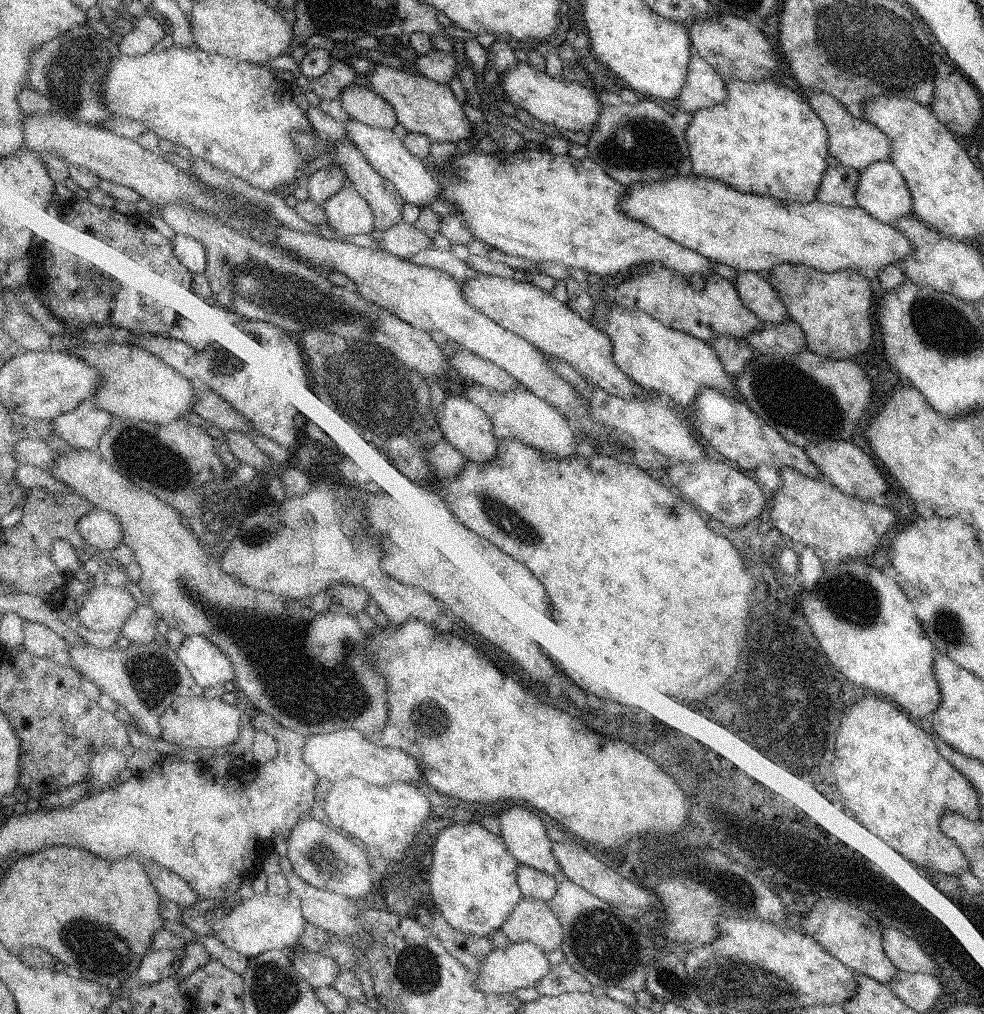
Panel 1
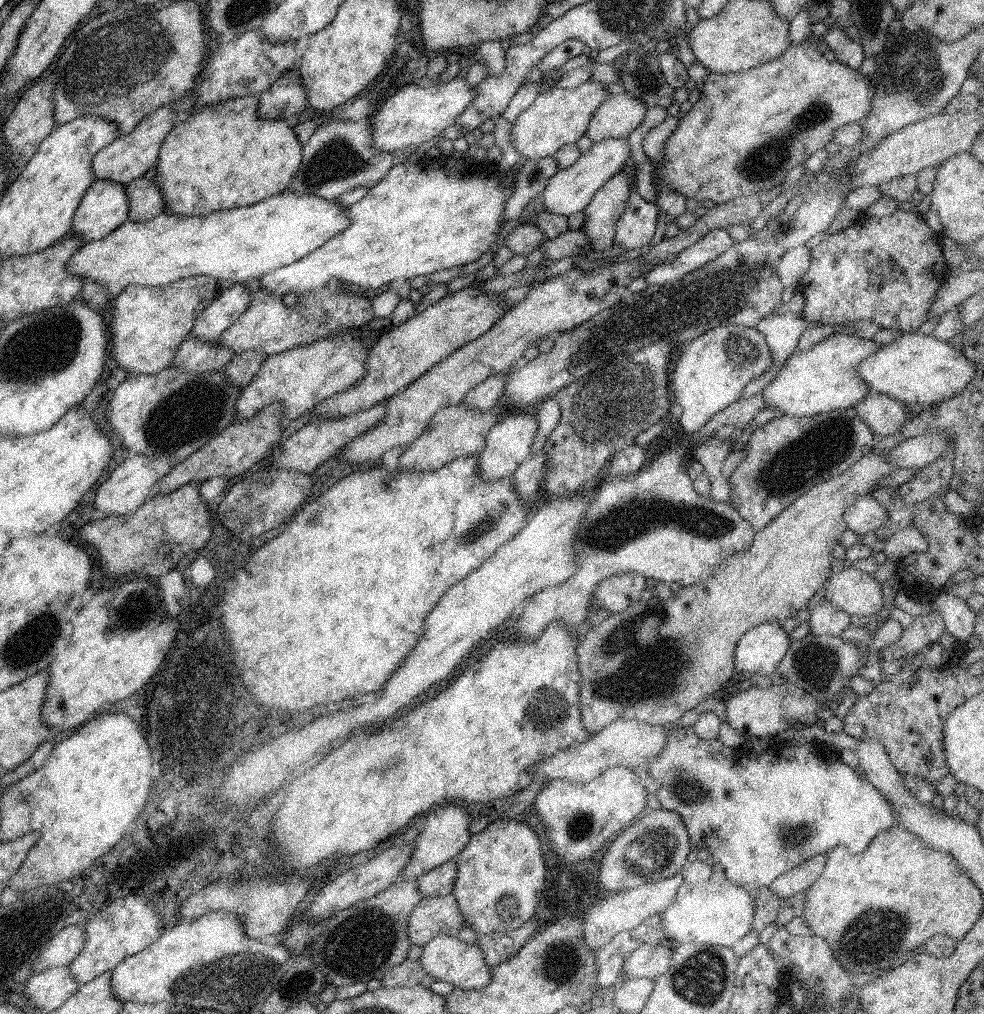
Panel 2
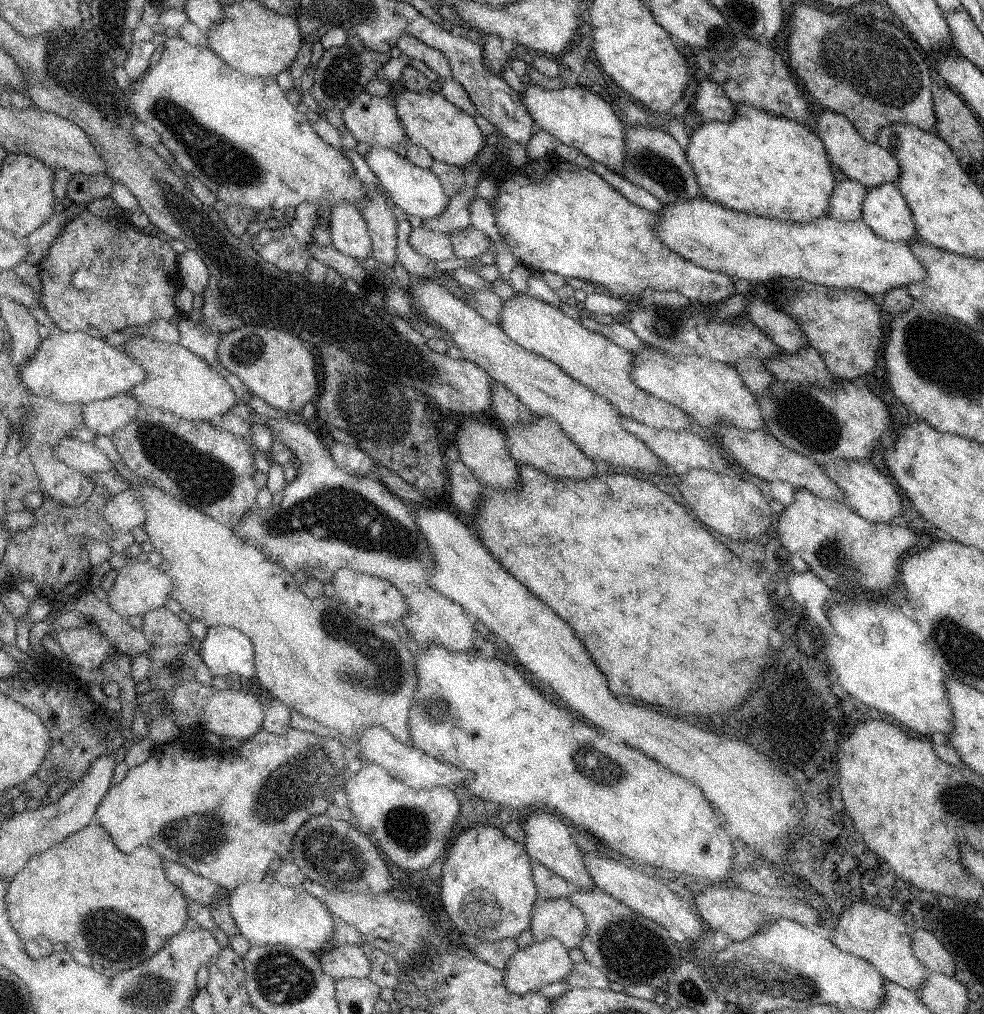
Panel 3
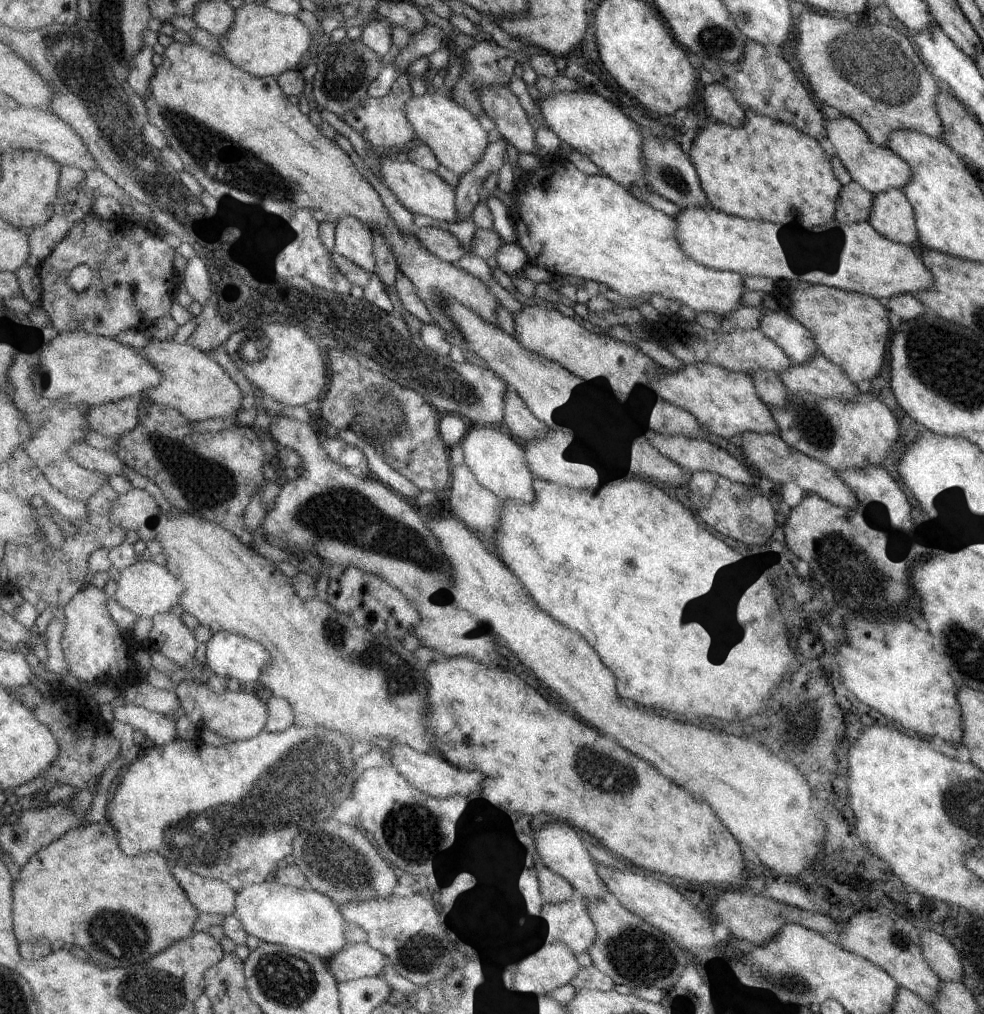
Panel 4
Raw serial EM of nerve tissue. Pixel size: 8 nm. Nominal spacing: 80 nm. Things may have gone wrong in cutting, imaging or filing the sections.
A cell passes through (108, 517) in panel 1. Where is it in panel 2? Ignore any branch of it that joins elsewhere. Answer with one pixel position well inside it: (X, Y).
(864, 514)

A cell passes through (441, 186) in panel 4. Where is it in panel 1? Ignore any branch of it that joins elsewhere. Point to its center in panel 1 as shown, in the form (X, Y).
(385, 152)

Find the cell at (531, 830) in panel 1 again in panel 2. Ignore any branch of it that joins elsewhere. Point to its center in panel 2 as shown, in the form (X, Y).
(444, 833)

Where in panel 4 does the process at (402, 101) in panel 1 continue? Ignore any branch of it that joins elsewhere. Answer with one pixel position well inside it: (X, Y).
(459, 140)

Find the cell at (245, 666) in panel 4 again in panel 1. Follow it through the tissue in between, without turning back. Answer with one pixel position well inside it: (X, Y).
(210, 666)

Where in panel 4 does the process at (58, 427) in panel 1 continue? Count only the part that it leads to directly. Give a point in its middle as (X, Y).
(114, 419)

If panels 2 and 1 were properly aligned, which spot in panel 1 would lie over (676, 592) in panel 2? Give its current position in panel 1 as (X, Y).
(297, 604)

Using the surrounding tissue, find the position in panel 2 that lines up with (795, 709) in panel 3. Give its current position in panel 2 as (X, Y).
(188, 709)

